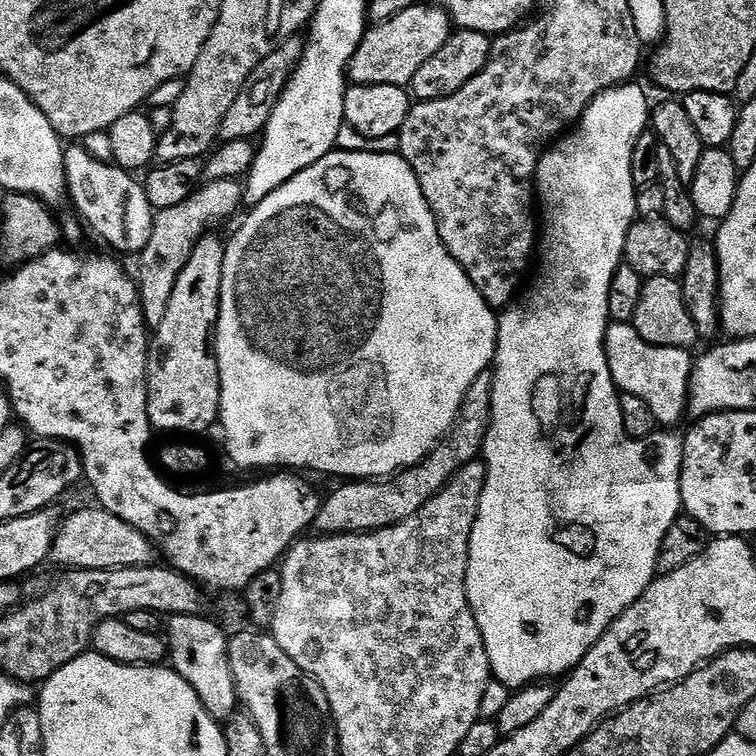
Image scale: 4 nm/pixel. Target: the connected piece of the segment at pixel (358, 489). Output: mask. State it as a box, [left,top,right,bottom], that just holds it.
[315,372,493,536]

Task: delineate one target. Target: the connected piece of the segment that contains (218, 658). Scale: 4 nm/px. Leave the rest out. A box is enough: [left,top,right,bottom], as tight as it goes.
[166,615,238,722]

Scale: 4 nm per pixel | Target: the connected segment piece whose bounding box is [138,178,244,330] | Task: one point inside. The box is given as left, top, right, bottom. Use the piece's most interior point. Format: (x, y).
(175, 234)

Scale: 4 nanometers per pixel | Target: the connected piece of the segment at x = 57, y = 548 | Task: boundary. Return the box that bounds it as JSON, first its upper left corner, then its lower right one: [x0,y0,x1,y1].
[51,507,154,570]

